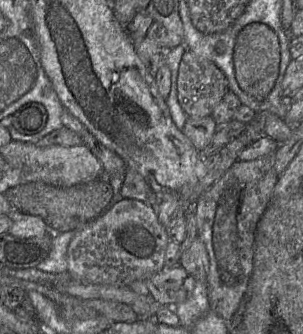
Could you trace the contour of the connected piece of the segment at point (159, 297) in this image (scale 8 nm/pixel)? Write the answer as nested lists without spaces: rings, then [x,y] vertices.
[[[181,265],[165,267],[145,282],[150,295],[165,306],[183,303],[192,291],[196,279]]]

